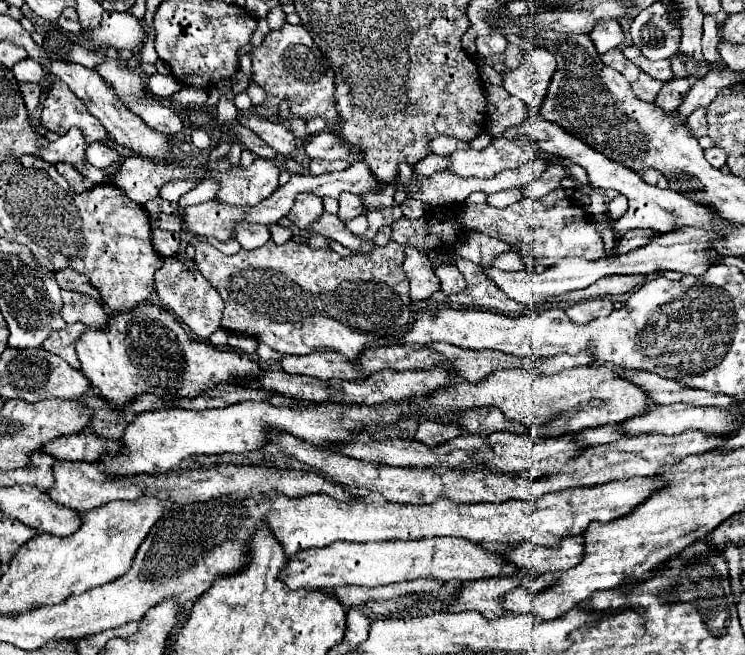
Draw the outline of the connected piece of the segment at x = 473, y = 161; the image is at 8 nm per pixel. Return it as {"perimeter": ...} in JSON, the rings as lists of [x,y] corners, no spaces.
{"perimeter":[[[503,136],[493,138],[485,150],[457,150],[451,154],[449,172],[457,176],[475,176],[475,178],[491,178],[501,170],[519,168],[531,158],[539,154],[539,148],[533,142],[523,140],[507,140]]]}

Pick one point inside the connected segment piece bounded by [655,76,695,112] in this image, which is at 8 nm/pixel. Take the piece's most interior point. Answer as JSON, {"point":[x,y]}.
{"point":[673,92]}

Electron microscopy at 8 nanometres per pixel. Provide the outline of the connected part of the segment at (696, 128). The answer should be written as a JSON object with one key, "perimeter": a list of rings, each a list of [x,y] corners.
{"perimeter":[[[705,108],[695,110],[695,112],[687,118],[687,124],[689,124],[691,132],[693,132],[697,138],[705,136],[707,130],[709,130],[709,126],[707,126],[707,110],[705,110]]]}

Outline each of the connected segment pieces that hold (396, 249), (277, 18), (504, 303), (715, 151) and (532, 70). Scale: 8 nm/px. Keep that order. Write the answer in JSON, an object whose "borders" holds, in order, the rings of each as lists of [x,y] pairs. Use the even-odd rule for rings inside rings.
{"borders":[[[[269,240],[265,246],[261,246],[257,250],[241,250],[233,256],[225,256],[209,242],[197,242],[193,260],[195,260],[197,268],[201,270],[201,274],[217,288],[217,292],[225,300],[225,310],[223,310],[223,320],[221,320],[221,326],[225,330],[249,334],[255,340],[265,342],[271,350],[275,350],[279,354],[309,354],[309,352],[335,350],[351,360],[357,360],[361,350],[369,348],[373,344],[373,340],[397,340],[403,334],[403,332],[399,332],[399,328],[409,328],[409,324],[411,324],[411,298],[409,298],[409,280],[405,278],[405,272],[403,272],[403,258],[405,258],[403,252],[405,252],[405,246],[397,244],[395,240],[389,240],[389,244],[385,244],[385,246],[375,246],[375,250],[371,250],[371,254],[355,254],[355,256],[341,256],[331,248],[311,250],[309,246],[293,242],[293,240],[287,240],[281,246],[275,244],[273,240]]],[[[281,6],[271,8],[271,12],[267,14],[267,22],[269,22],[269,28],[271,28],[271,30],[281,28],[281,26],[285,24],[285,12],[281,10]]],[[[455,256],[457,268],[461,270],[463,278],[467,280],[467,288],[455,296],[445,296],[441,292],[433,294],[431,300],[437,300],[439,304],[453,304],[463,308],[481,308],[489,312],[499,312],[505,316],[521,316],[525,314],[525,306],[507,298],[485,274],[483,266],[473,264],[465,258]]],[[[709,148],[709,150],[705,150],[707,152],[707,160],[713,164],[713,166],[717,166],[717,168],[721,168],[723,164],[725,164],[725,160],[727,160],[727,154],[723,154],[723,150],[721,148]]],[[[535,48],[525,54],[523,64],[503,76],[503,88],[527,106],[539,110],[547,96],[547,86],[555,74],[555,56],[545,48]]]]}

